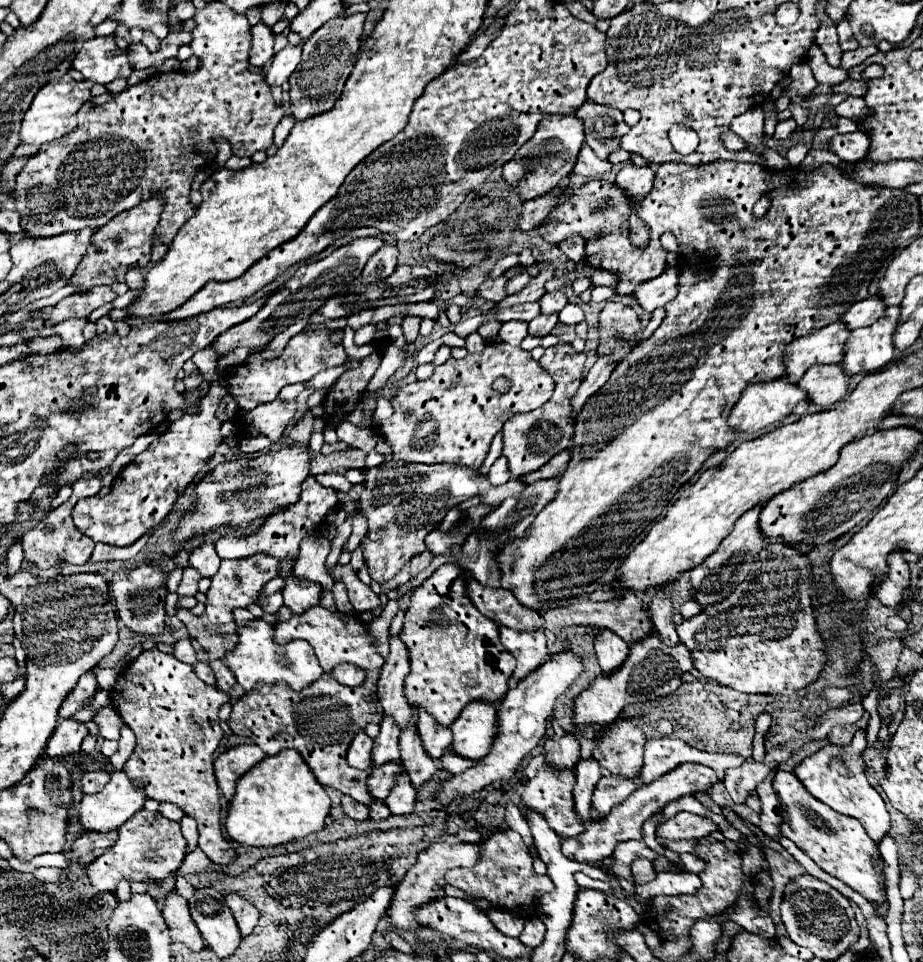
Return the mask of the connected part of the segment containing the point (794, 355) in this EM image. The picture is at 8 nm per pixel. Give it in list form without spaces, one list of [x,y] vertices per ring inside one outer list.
[[[834,322],[794,340],[784,352],[784,378],[796,384],[814,364],[840,364],[844,360],[844,340],[848,340],[848,336],[850,332],[846,326]]]

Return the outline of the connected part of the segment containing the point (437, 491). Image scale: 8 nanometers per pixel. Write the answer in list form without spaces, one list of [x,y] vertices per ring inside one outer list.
[[[384,462],[382,466],[376,466],[376,468],[364,468],[364,474],[366,474],[366,478],[362,482],[364,490],[362,490],[362,496],[358,498],[358,510],[368,520],[368,532],[362,540],[362,550],[364,550],[366,568],[372,576],[372,580],[376,580],[378,584],[392,580],[412,556],[422,554],[426,550],[426,546],[424,546],[426,534],[438,528],[438,524],[442,522],[442,518],[448,510],[460,506],[464,500],[468,500],[472,496],[478,496],[478,492],[482,496],[482,502],[486,502],[490,506],[498,506],[502,500],[506,500],[506,496],[518,494],[524,488],[524,484],[520,480],[510,480],[504,486],[492,486],[492,484],[486,486],[488,478],[482,478],[472,468],[454,466],[454,464],[406,464],[406,462],[398,462],[396,466],[392,466],[392,462]]]

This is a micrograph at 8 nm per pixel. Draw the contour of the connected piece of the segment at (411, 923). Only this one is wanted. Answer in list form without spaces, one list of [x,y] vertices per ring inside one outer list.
[[[460,844],[460,846],[430,846],[426,852],[422,852],[422,856],[418,856],[418,862],[416,866],[406,874],[406,878],[398,884],[396,892],[394,892],[394,898],[390,902],[390,908],[388,908],[388,920],[394,928],[400,928],[400,930],[410,930],[410,932],[416,932],[418,928],[422,928],[422,924],[416,920],[414,912],[418,908],[422,908],[424,904],[428,902],[434,902],[436,898],[444,898],[446,892],[444,892],[444,886],[446,886],[446,880],[444,880],[444,874],[452,868],[458,868],[458,866],[474,866],[480,858],[480,844]]]

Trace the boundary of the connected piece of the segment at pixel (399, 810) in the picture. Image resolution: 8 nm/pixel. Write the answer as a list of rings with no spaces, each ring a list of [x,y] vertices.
[[[402,762],[398,764],[400,764],[400,776],[394,780],[394,788],[390,790],[386,804],[392,810],[392,814],[408,814],[414,810],[416,804],[416,788],[412,786]]]

